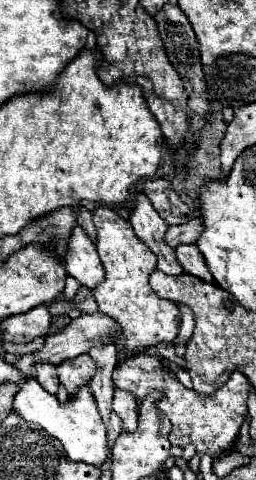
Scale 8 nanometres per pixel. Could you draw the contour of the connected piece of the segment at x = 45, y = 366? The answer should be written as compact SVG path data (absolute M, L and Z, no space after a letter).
M35 362L35 376L37 376L39 384L41 384L47 392L57 394L59 378L57 378L57 370L55 370L55 366L51 366L49 362Z

